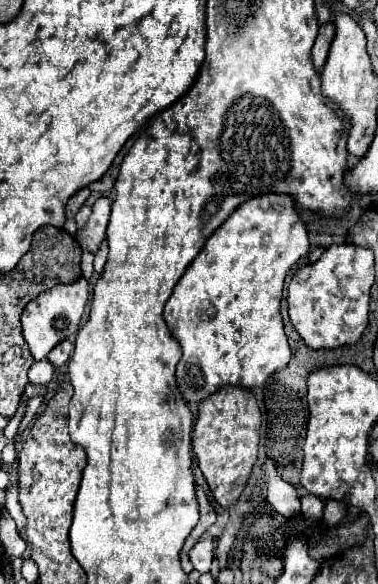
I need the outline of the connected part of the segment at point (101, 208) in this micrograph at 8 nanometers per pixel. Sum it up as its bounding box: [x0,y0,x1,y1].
[76,197,110,253]

